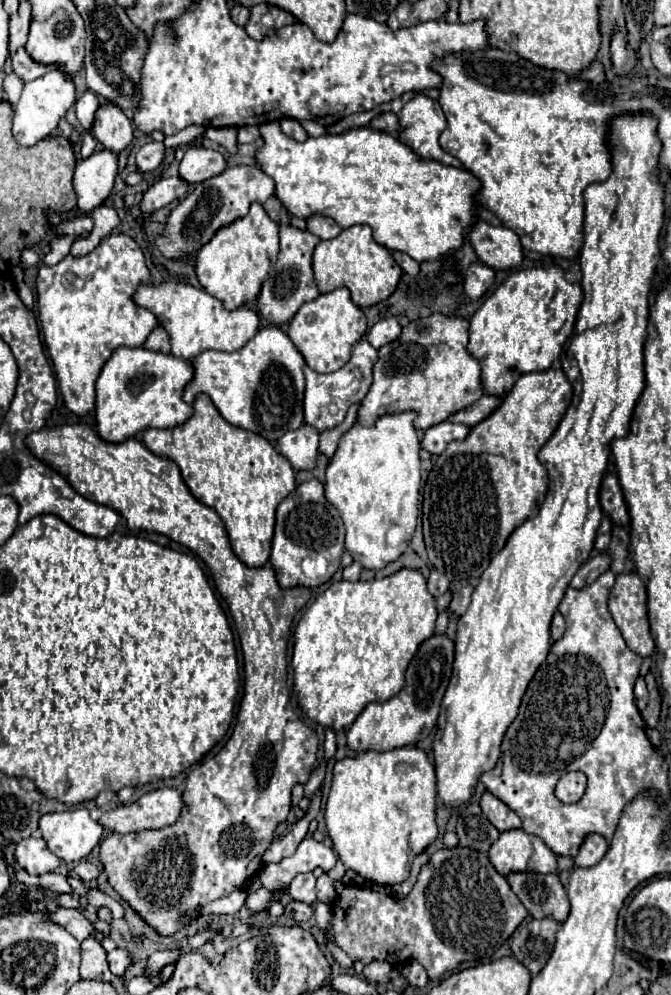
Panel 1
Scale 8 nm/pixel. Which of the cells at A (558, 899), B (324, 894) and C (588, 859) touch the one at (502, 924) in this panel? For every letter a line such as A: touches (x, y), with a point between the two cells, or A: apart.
A: touches (517, 896)
B: touches (336, 893)
C: apart

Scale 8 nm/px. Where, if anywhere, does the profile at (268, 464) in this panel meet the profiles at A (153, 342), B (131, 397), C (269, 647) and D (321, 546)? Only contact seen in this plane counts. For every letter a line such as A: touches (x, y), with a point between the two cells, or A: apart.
A: apart
B: touches (174, 426)
C: touches (203, 504)
D: touches (274, 522)

